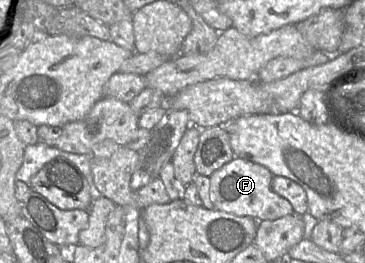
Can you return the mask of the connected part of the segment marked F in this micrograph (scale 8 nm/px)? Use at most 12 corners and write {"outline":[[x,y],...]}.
{"outline":[[234,157],[210,176],[214,209],[258,221],[294,213],[272,172]]}

